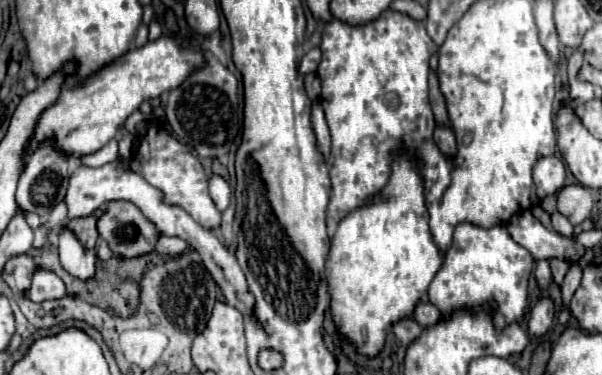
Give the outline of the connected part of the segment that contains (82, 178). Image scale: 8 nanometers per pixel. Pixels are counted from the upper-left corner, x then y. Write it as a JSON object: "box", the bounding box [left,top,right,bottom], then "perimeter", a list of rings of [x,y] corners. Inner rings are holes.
{"box":[66,162,254,316],"perimeter":[[[110,162],[104,164],[100,168],[88,168],[88,166],[80,166],[72,178],[70,178],[70,186],[66,192],[66,204],[68,204],[68,218],[82,218],[92,214],[96,208],[104,208],[104,202],[112,200],[112,198],[124,198],[134,202],[148,220],[152,220],[158,230],[164,236],[178,236],[182,240],[186,240],[192,248],[198,250],[198,254],[202,256],[204,266],[208,268],[208,272],[212,274],[212,278],[216,280],[216,284],[220,286],[226,304],[234,306],[236,310],[240,310],[244,316],[254,314],[254,294],[248,288],[246,276],[234,256],[234,252],[230,252],[210,230],[202,228],[198,222],[192,220],[192,216],[188,212],[184,212],[180,206],[168,206],[162,202],[162,194],[160,190],[156,190],[154,186],[150,186],[148,182],[144,182],[144,178],[140,178],[140,174],[128,170],[118,170],[118,162]]]}

